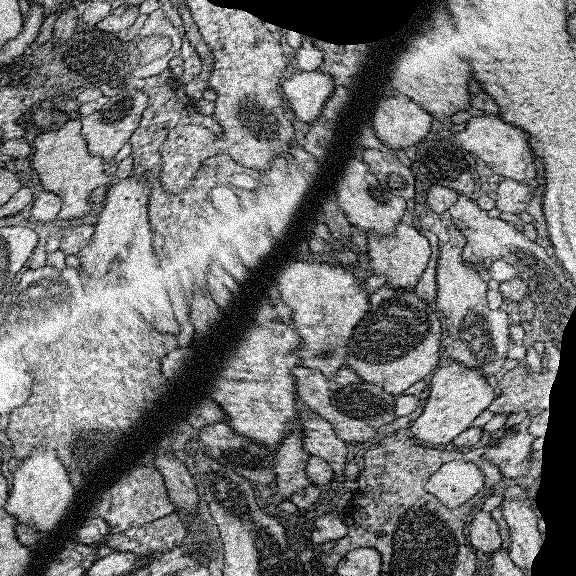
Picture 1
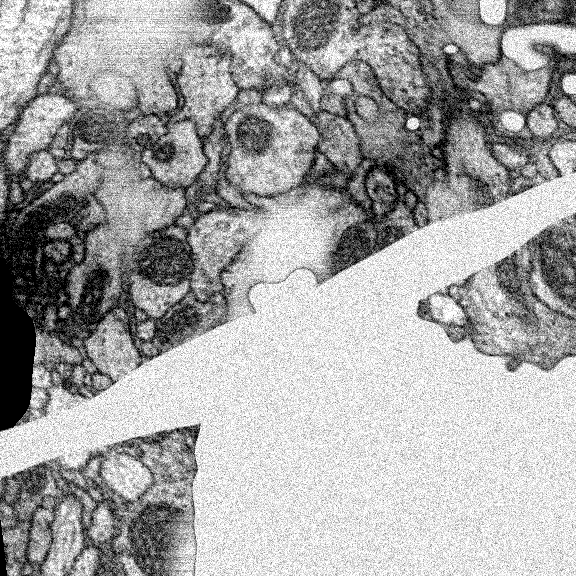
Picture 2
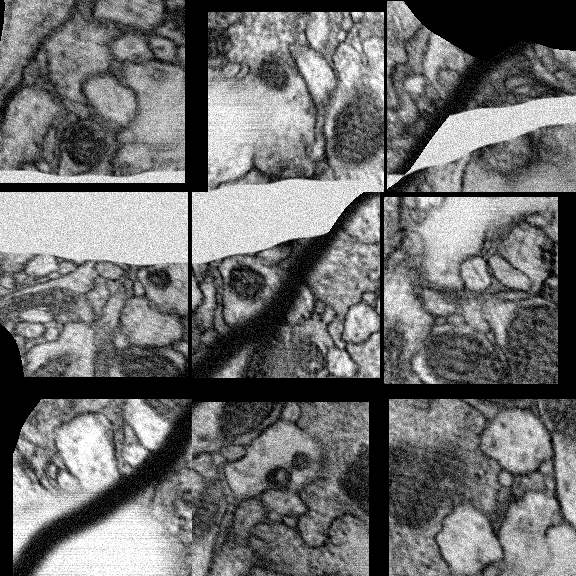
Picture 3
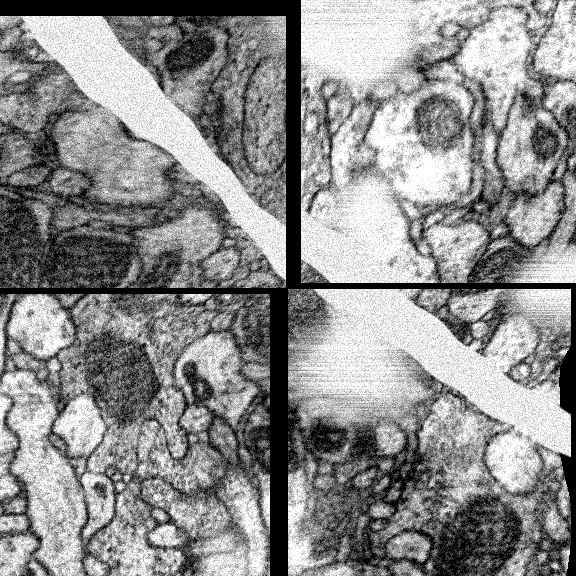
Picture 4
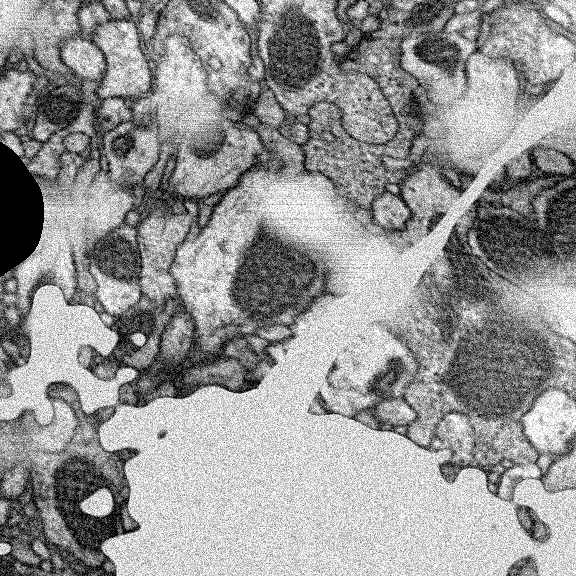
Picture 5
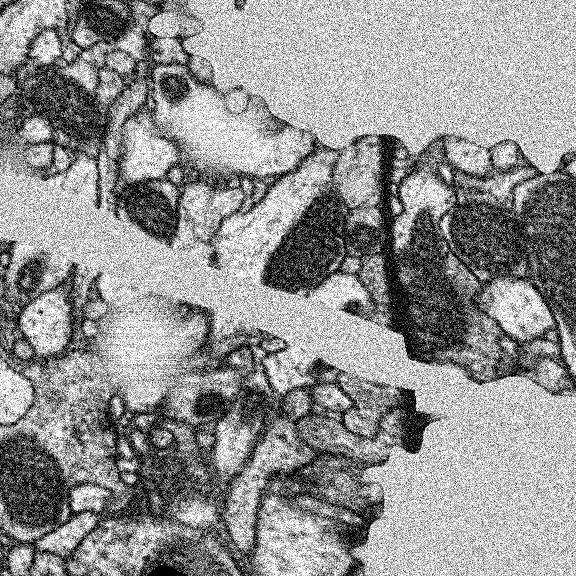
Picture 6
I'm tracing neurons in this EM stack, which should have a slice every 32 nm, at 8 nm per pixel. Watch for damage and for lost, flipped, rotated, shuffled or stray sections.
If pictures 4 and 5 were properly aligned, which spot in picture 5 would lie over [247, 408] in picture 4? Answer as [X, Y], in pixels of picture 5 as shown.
[328, 406]

